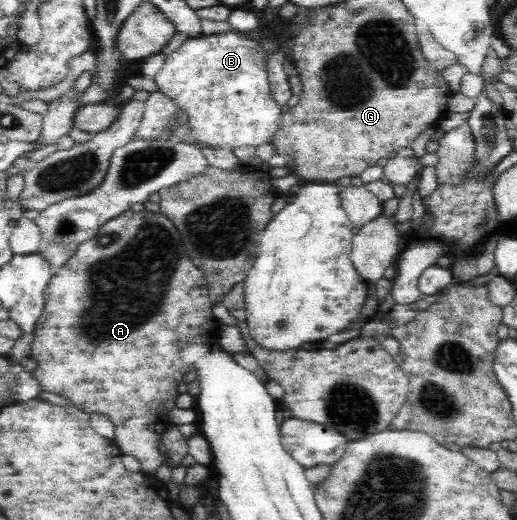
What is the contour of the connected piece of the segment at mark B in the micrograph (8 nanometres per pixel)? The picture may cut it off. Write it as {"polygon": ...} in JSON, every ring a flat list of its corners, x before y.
{"polygon":[[233,31,221,34,204,35,201,39,189,39,178,51,167,57,167,66,159,73,156,83,160,92,175,99,189,112,192,137,199,143,211,147,235,147,243,145,261,145,272,140,273,133,281,121,282,109,269,99,269,82,263,64,261,45,253,39]]}

